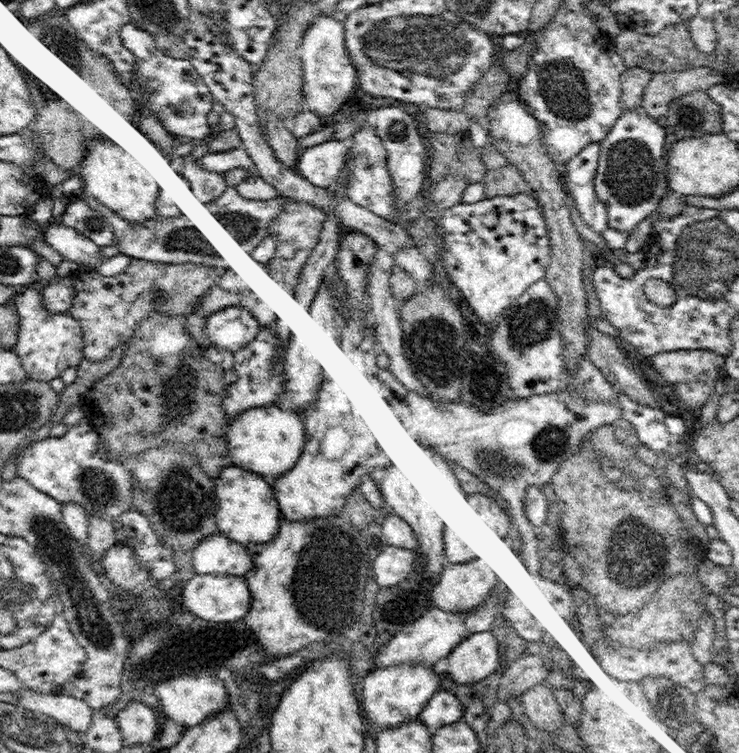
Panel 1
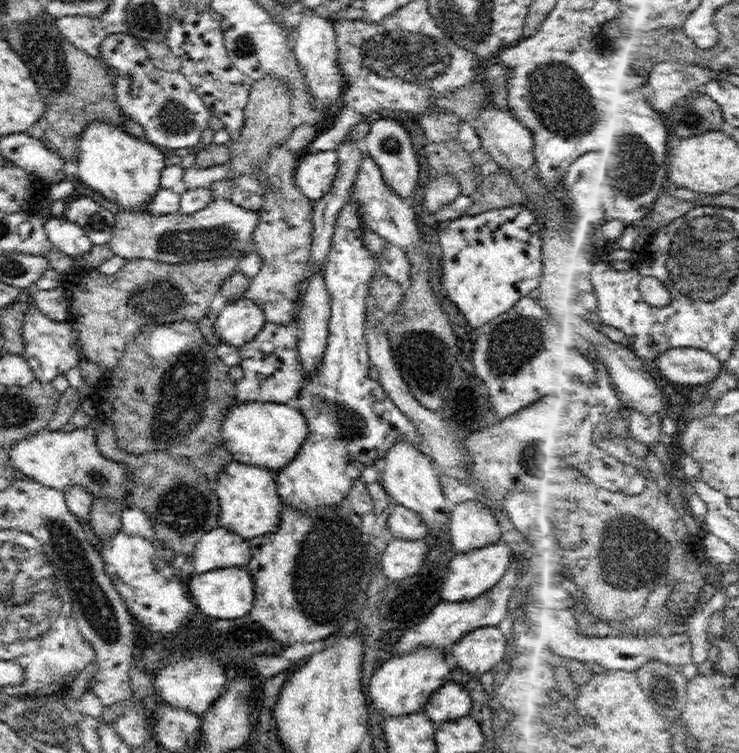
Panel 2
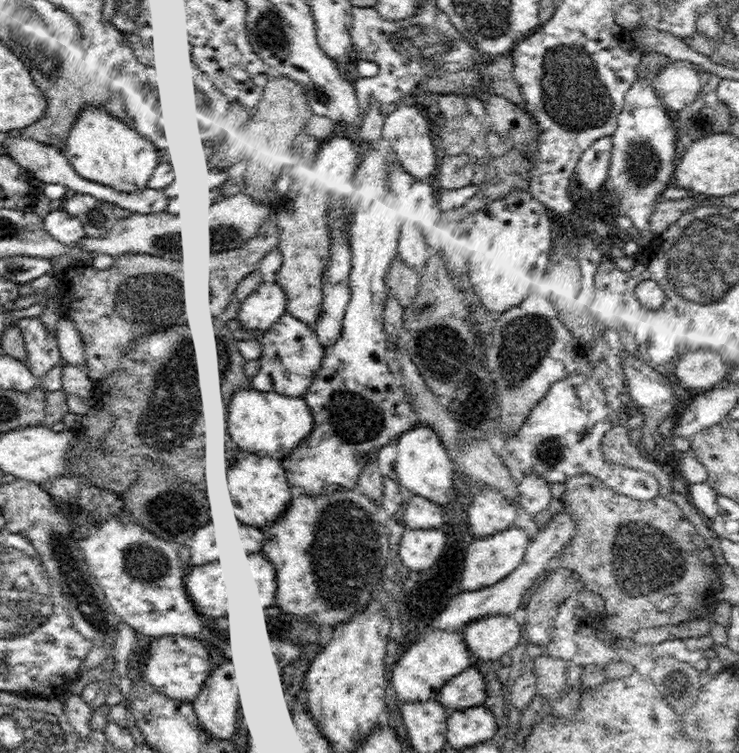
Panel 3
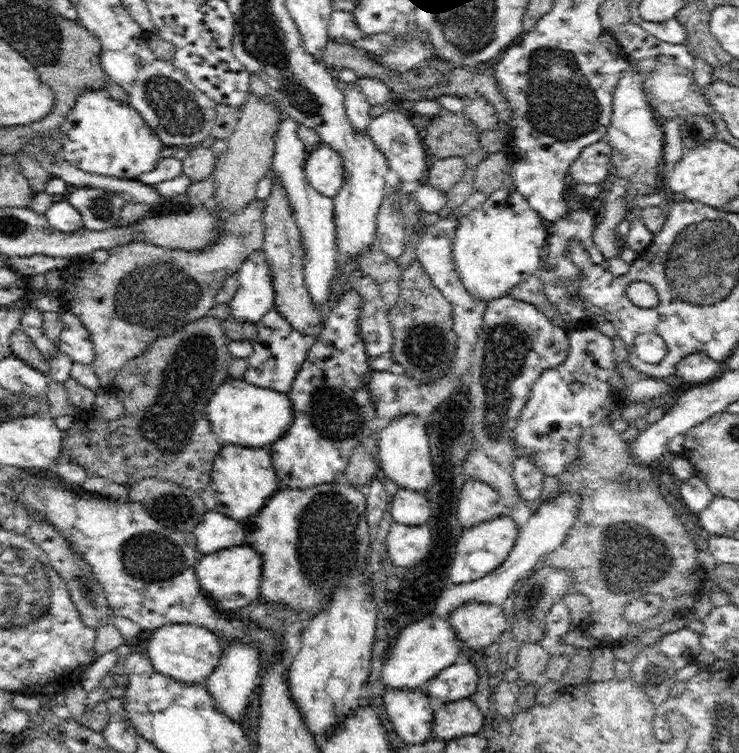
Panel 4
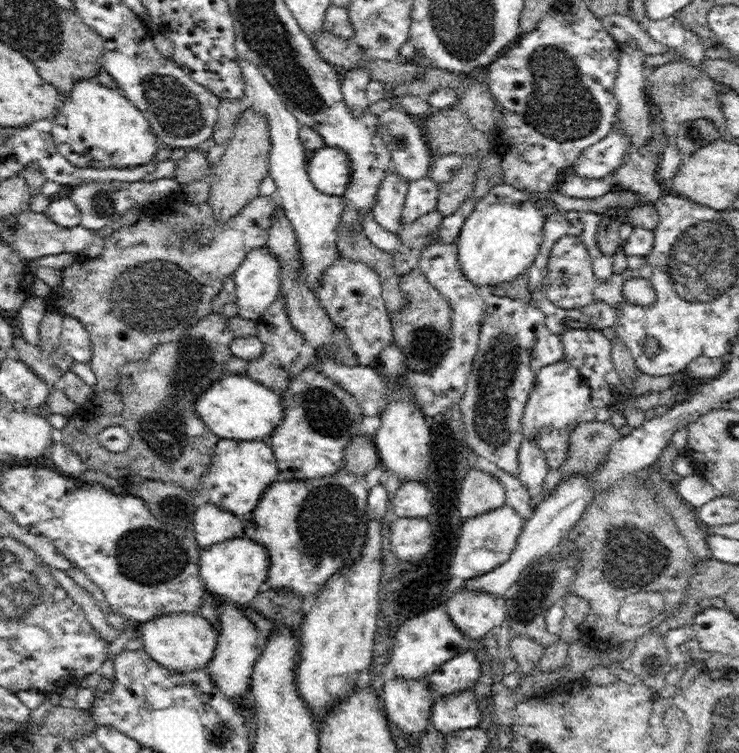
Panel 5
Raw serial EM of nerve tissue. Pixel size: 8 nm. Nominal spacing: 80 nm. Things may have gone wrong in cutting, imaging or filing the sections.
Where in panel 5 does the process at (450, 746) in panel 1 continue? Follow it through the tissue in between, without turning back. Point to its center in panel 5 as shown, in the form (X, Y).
(459, 711)

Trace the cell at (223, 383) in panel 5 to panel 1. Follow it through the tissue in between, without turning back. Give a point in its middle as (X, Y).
(266, 440)

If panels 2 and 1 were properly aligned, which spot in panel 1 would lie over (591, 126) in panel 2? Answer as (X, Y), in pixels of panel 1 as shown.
(594, 118)

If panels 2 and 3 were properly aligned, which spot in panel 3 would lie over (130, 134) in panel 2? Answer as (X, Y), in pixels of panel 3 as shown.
(125, 133)

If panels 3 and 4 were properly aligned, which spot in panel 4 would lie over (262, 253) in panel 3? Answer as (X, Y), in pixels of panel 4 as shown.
(243, 254)

